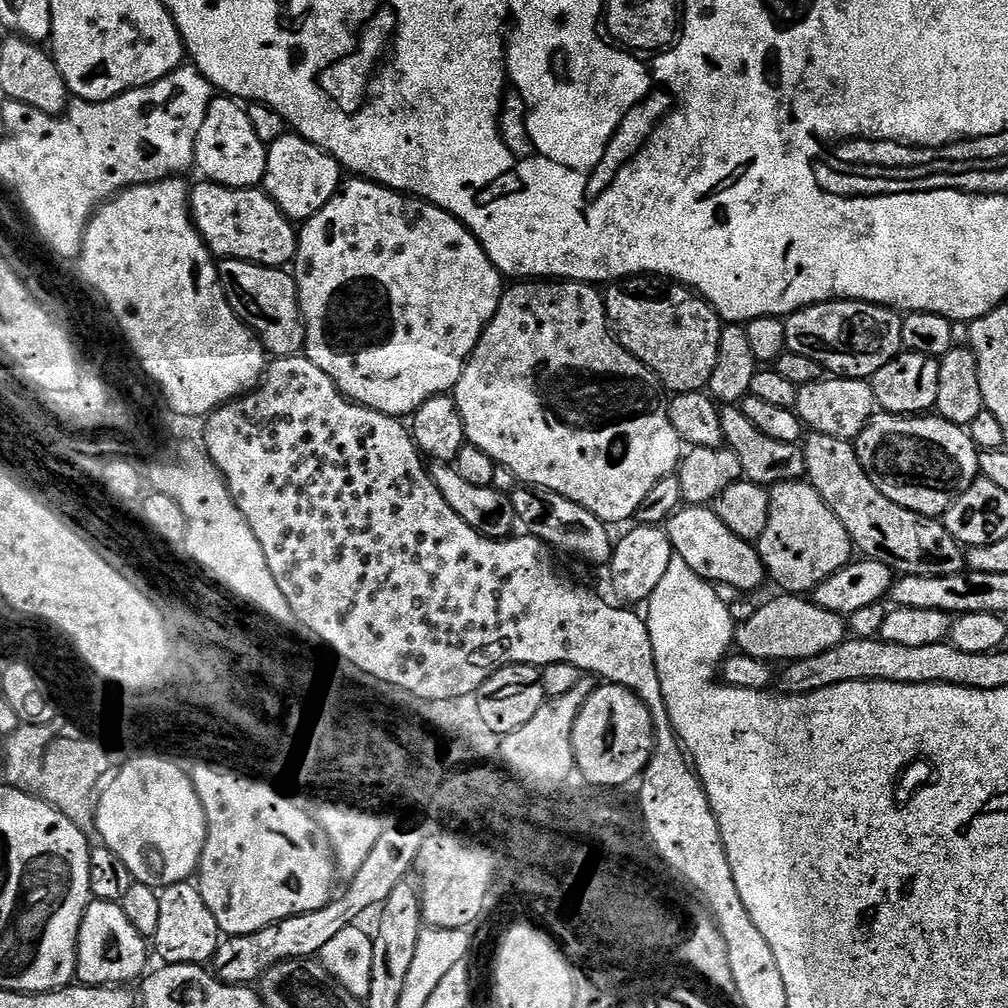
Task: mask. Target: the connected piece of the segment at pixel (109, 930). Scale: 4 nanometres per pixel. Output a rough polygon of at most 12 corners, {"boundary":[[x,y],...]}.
{"boundary":[[93,899],[82,918],[76,980],[128,986],[150,944],[119,904]]}

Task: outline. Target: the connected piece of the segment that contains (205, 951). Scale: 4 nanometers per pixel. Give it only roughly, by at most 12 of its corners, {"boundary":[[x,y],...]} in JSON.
{"boundary":[[195,883],[160,892],[154,952],[207,965],[222,933]]}

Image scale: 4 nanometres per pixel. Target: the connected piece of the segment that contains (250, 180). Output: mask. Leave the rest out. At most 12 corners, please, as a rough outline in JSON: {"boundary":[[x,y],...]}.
{"boundary":[[212,99],[195,171],[227,188],[264,183],[268,145],[247,107]]}

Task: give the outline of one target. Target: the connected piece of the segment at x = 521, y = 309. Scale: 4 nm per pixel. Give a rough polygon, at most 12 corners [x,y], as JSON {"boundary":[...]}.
{"boundary":[[516,282],[464,438],[609,526],[673,475],[664,383],[603,295]]}

